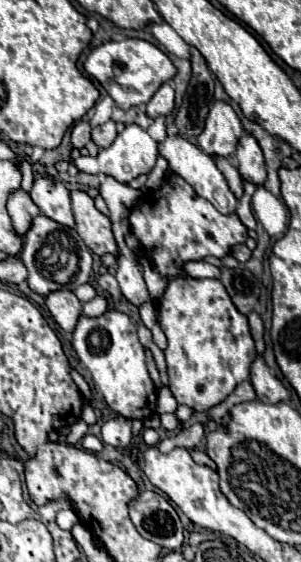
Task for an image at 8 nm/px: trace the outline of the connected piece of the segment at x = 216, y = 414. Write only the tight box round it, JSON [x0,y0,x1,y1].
[207,381,255,421]

